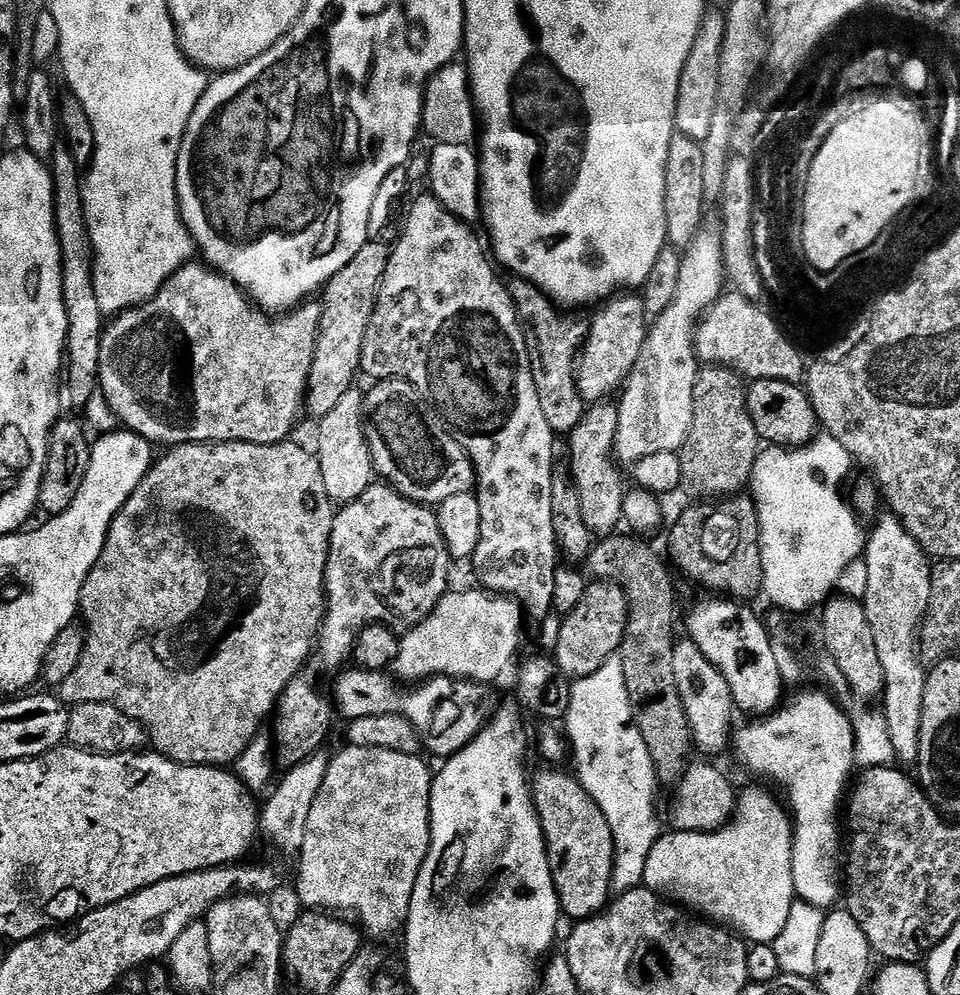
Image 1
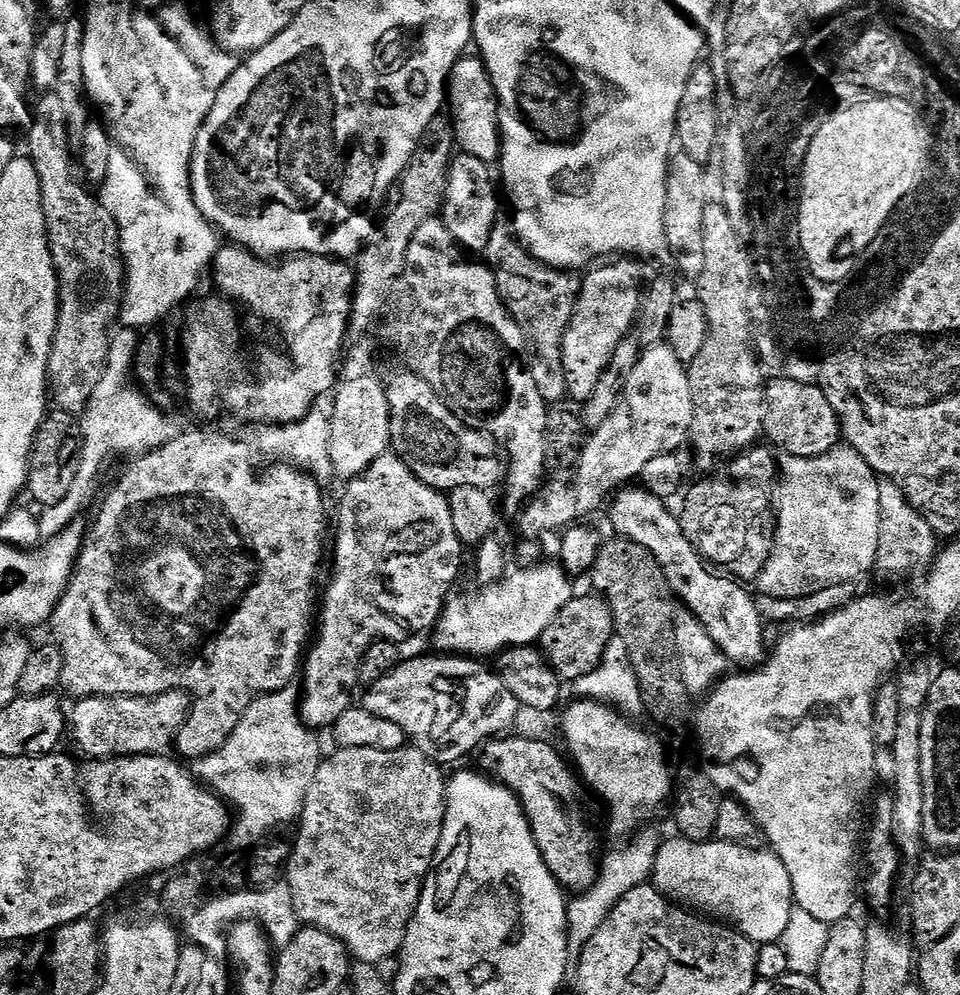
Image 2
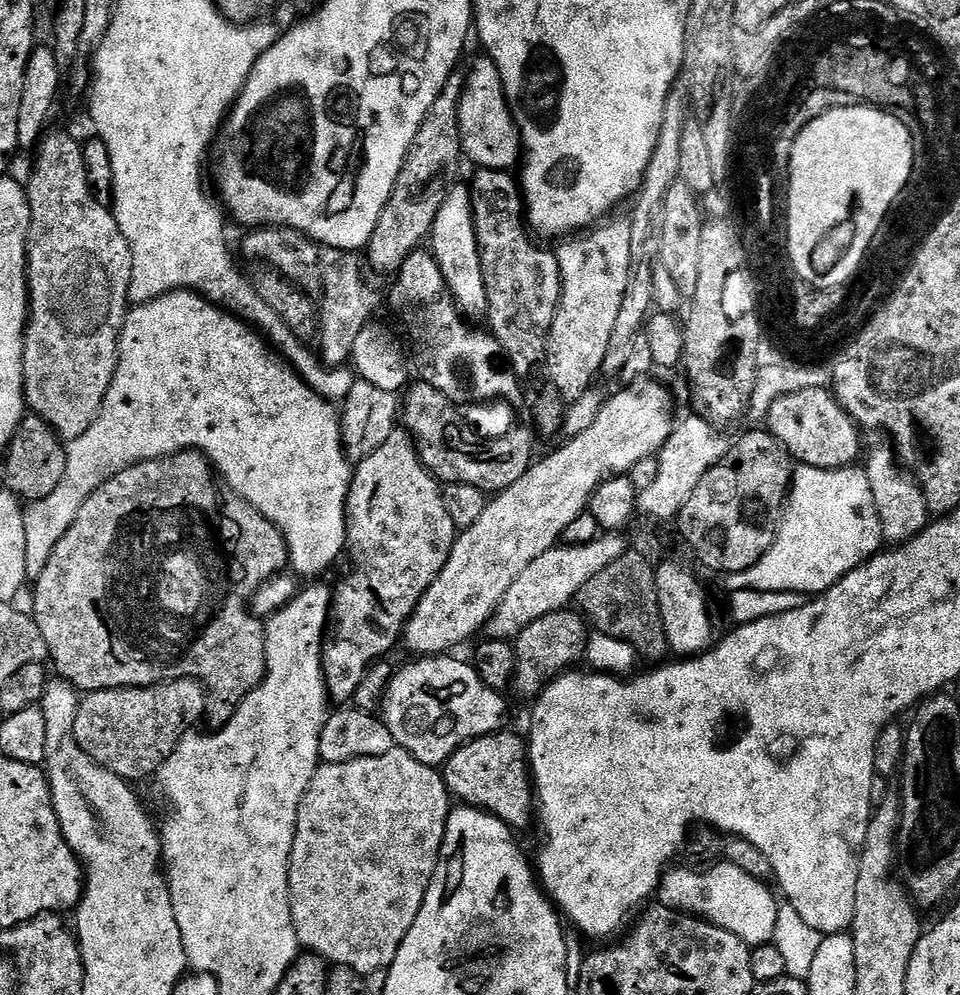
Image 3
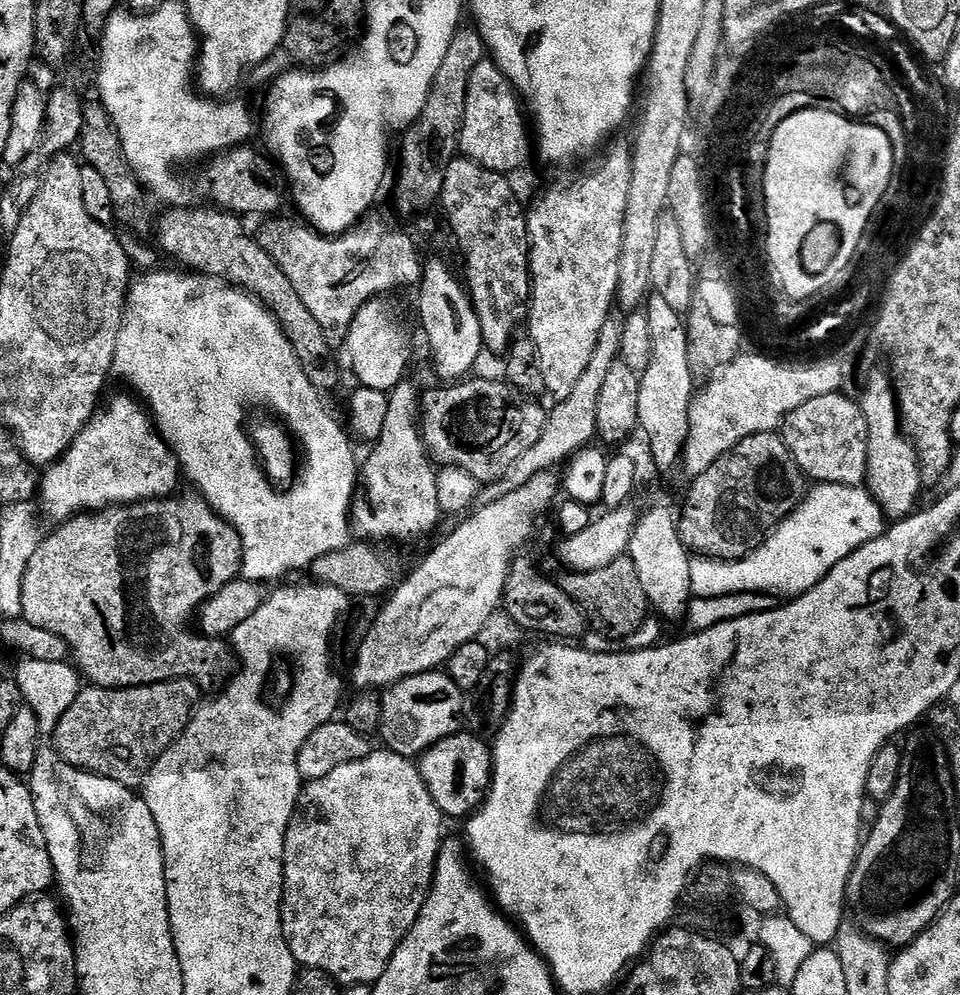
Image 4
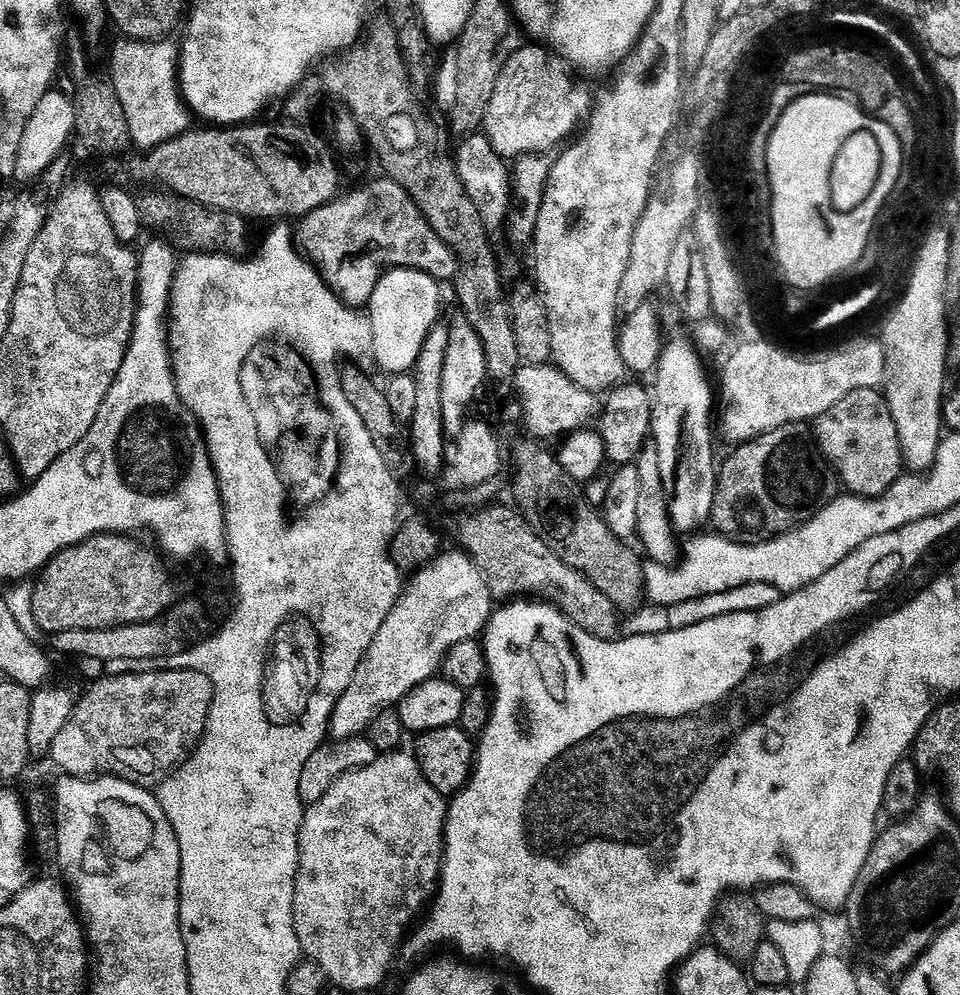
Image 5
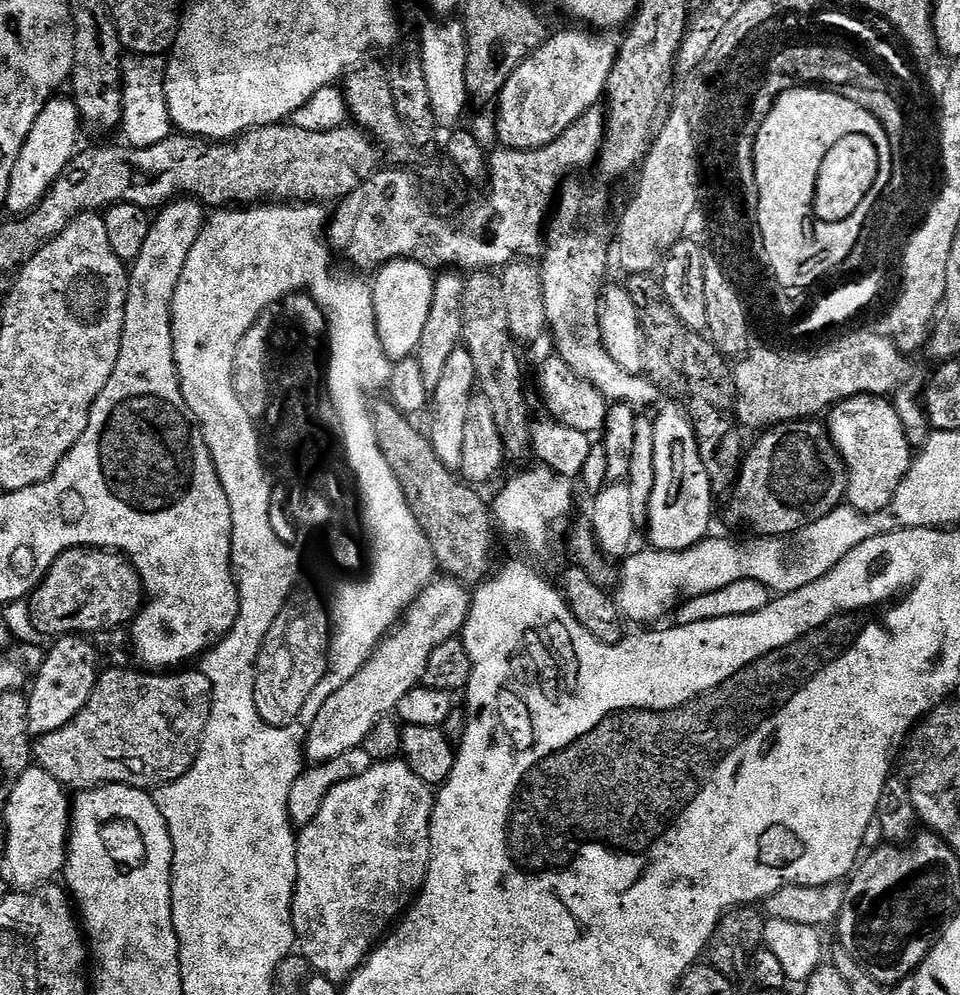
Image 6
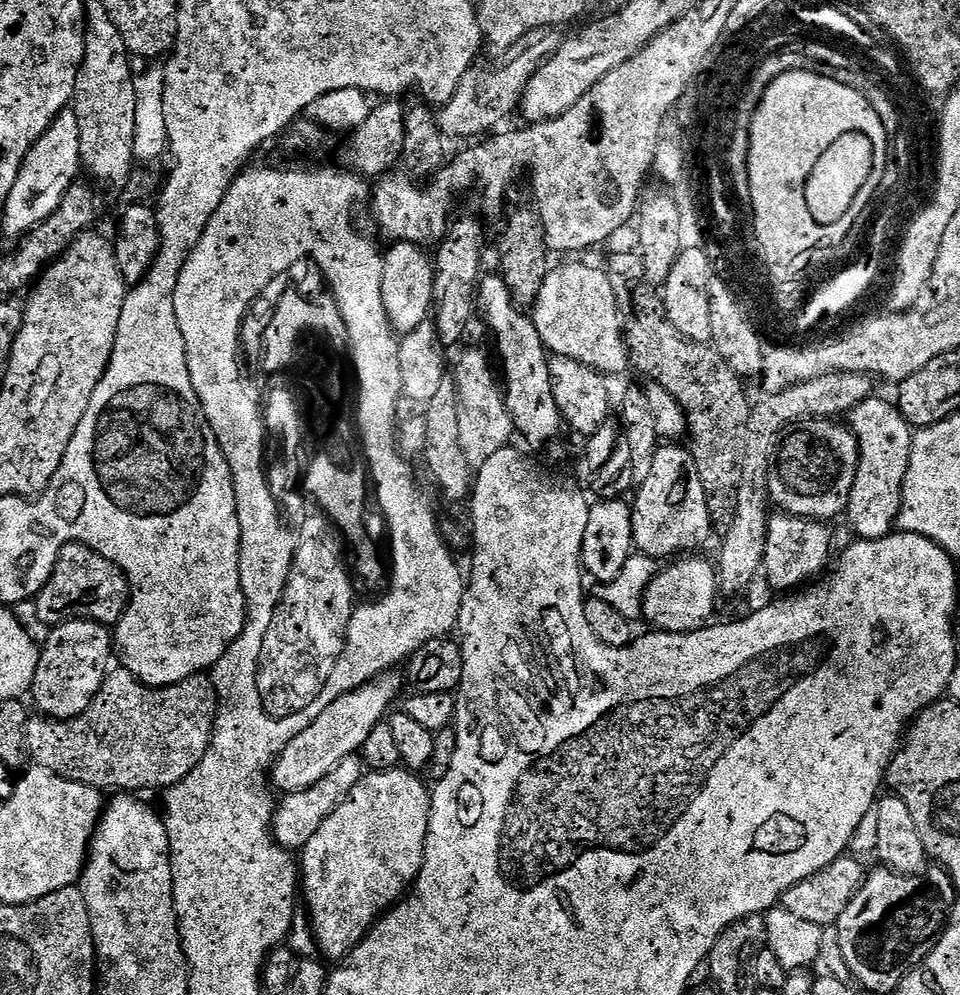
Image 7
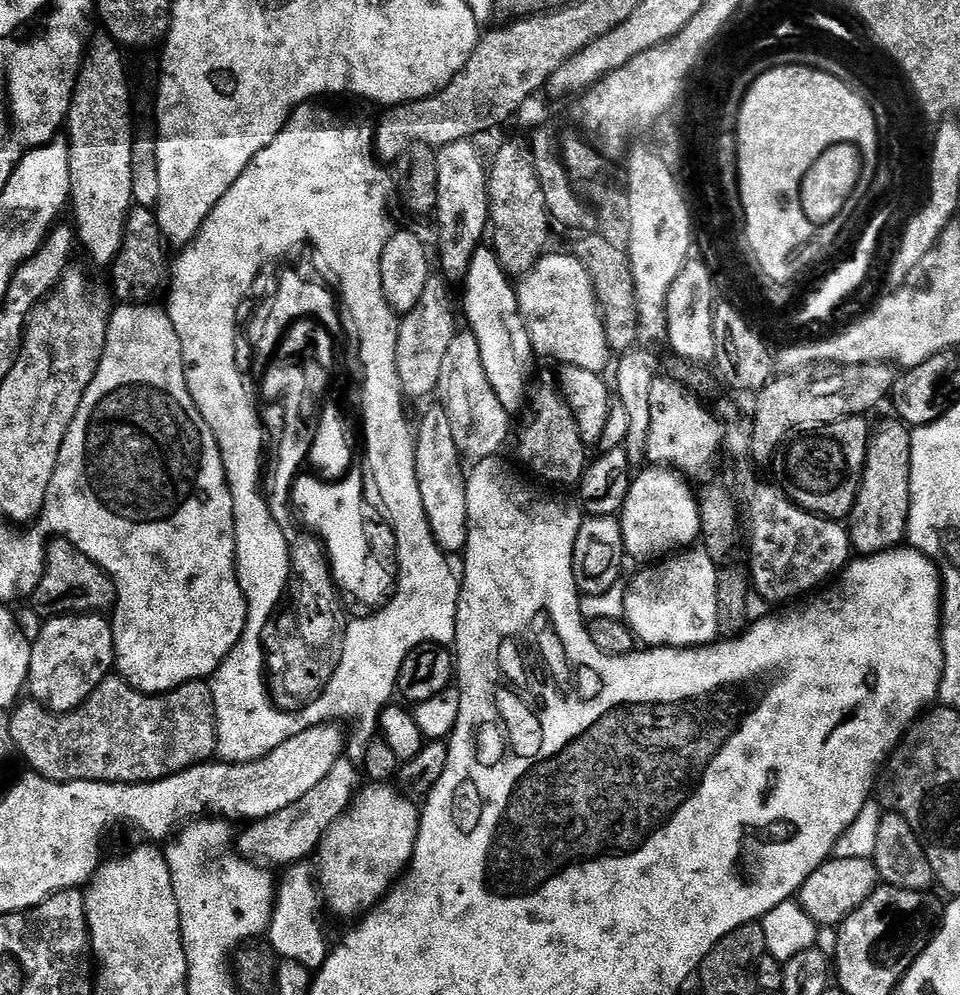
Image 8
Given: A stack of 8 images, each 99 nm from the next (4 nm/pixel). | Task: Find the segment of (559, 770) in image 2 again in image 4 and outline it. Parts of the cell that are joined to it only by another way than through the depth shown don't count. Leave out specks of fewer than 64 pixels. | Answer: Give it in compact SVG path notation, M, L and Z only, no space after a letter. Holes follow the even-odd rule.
M461 730L425 750L419 757L418 767L445 817L467 818L488 799L494 769L494 748L489 741L487 744L474 733Z

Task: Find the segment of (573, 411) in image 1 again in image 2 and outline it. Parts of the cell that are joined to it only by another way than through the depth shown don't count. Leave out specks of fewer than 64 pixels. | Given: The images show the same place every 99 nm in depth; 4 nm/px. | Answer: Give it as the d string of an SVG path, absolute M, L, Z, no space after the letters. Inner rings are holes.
M504 218L497 219L490 234L490 242L482 256L492 269L496 289L506 310L514 318L514 322L522 330L525 341L530 345L528 373L534 378L534 386L538 386L538 394L542 394L545 404L559 405L559 400L565 399L568 390L560 343L570 326L580 297L581 277L551 268L533 259L516 239L513 225L509 221L507 224Z

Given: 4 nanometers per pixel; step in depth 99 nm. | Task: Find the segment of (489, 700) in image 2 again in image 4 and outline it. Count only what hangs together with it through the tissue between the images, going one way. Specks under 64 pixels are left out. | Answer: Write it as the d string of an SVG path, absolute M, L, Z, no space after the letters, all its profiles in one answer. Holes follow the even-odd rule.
M433 670L414 674L391 685L383 693L383 727L401 744L405 753L423 754L430 746L442 742L442 738L461 731L460 715L464 712L464 692L461 681L447 671Z

